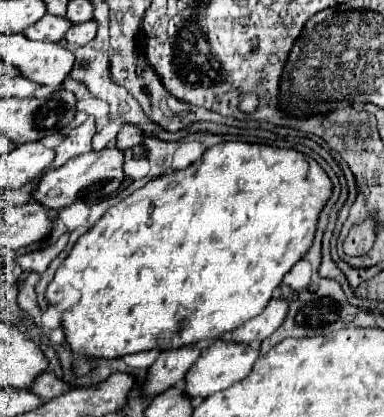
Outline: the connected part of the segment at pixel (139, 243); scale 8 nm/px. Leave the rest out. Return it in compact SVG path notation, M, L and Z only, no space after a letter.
M223 141L213 147L209 147L199 161L189 165L181 171L171 171L167 175L151 179L145 187L137 189L129 197L125 197L121 203L113 205L87 233L83 233L69 257L61 263L57 269L53 281L47 287L47 299L49 303L61 303L65 307L63 313L63 329L67 331L67 343L75 353L83 353L87 357L123 357L129 353L149 351L149 349L177 349L199 341L213 341L217 335L225 331L233 331L247 319L259 315L265 305L269 303L273 289L281 285L283 277L291 271L291 267L309 251L317 221L327 205L329 197L333 193L333 183L329 175L321 169L321 165L315 159L305 157L303 153L295 149L285 147L271 147L263 143L243 143L243 141Z

